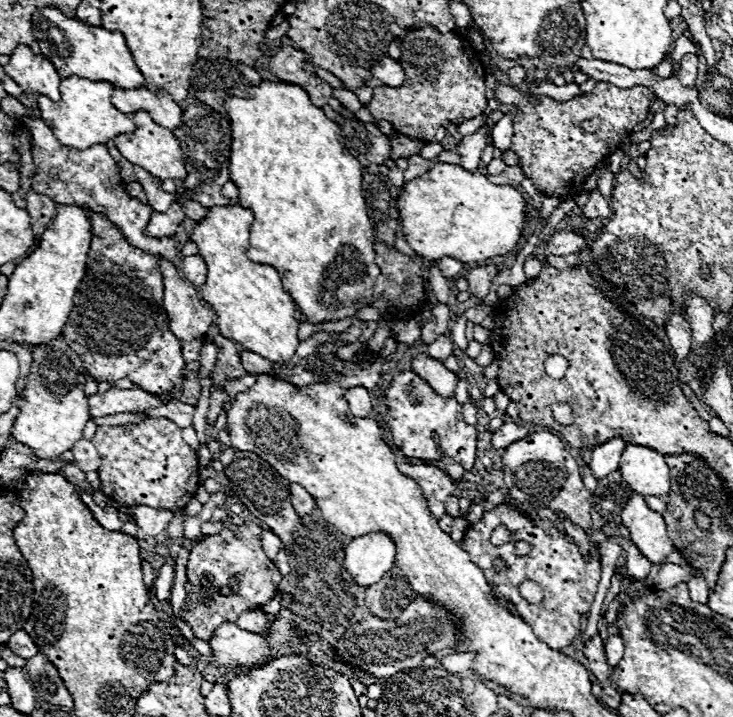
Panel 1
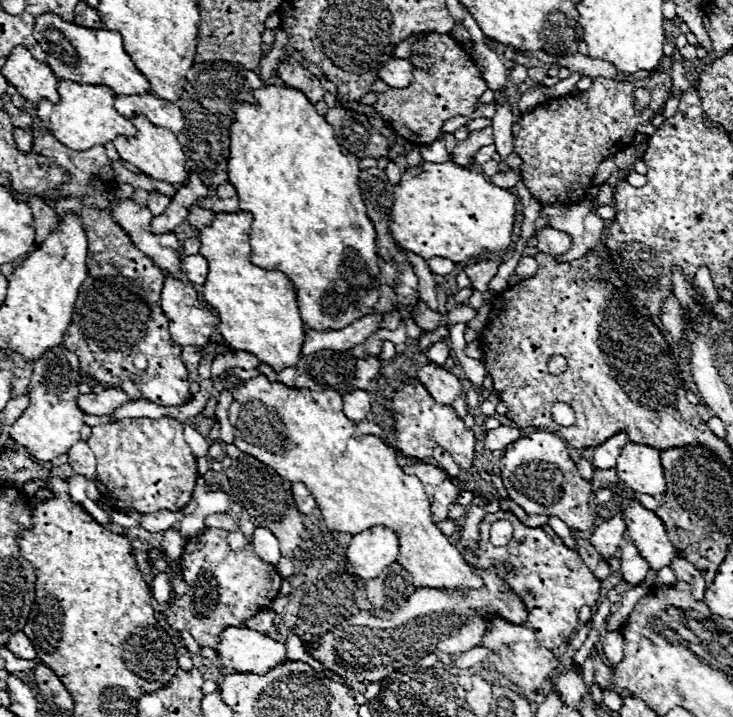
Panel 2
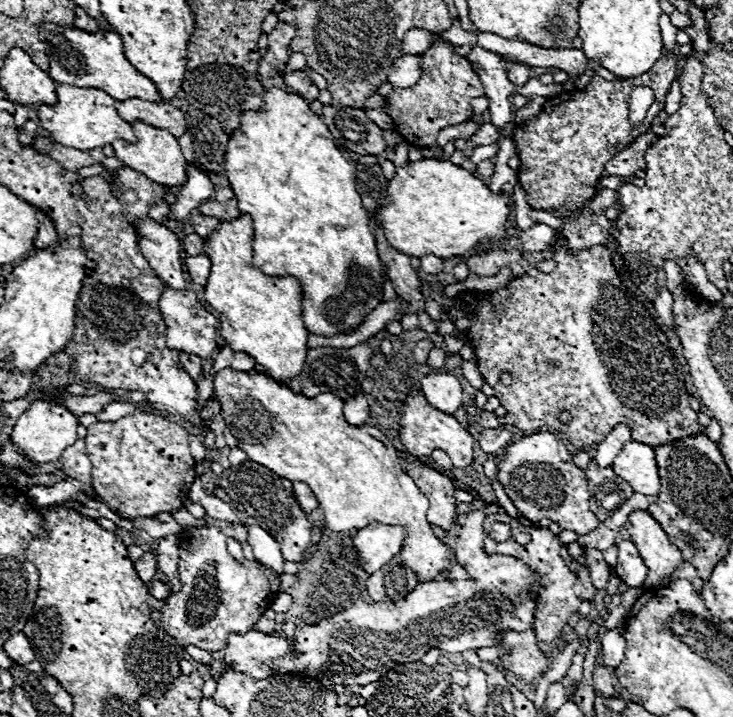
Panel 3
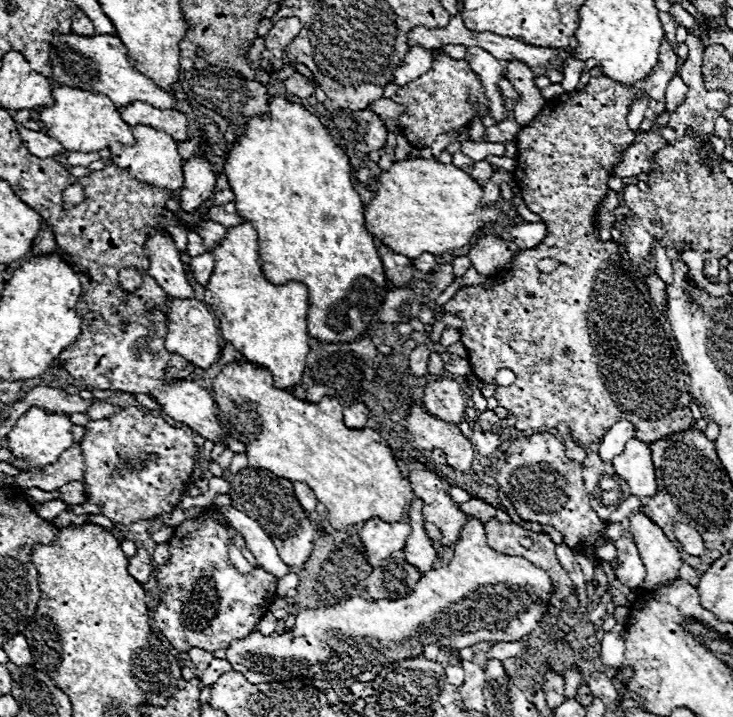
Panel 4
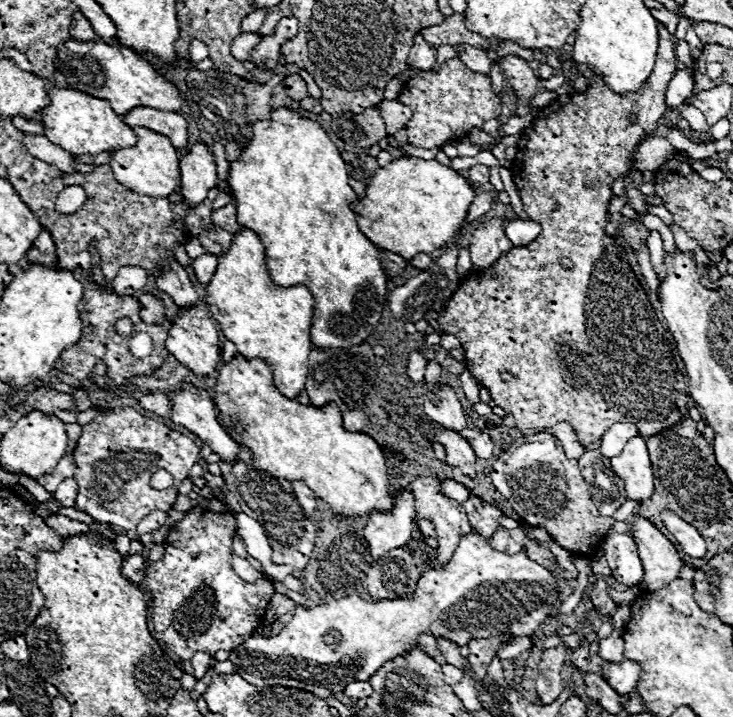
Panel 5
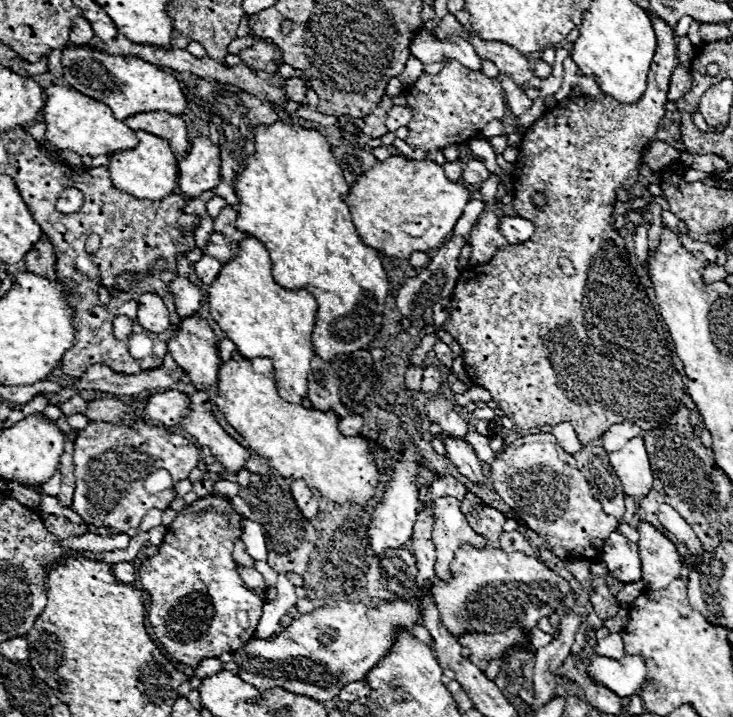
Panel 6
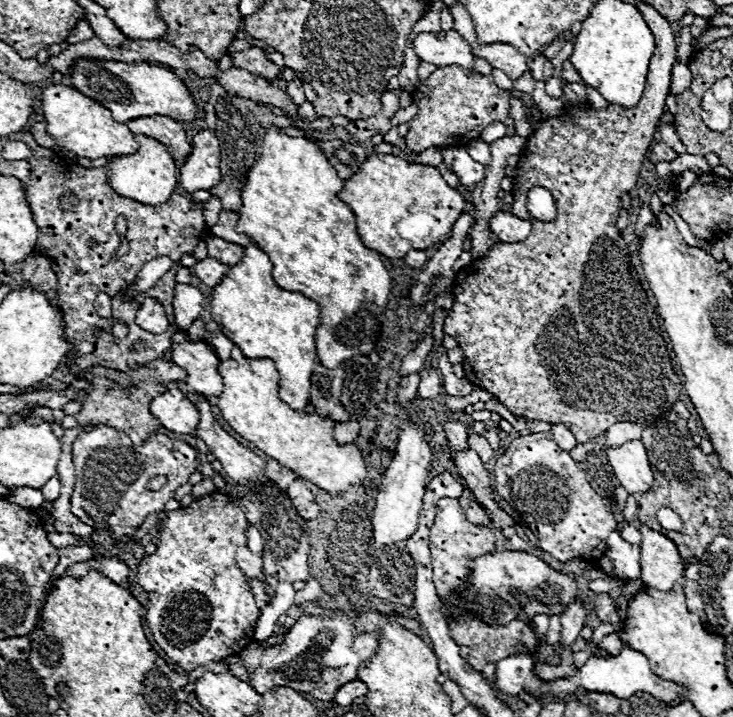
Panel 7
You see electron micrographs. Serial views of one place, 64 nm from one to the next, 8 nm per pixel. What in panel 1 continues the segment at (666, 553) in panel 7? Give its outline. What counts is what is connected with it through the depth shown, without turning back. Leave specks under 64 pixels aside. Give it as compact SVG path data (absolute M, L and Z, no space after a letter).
M632 494L626 508L620 512L620 518L630 530L632 542L652 564L664 560L676 550L668 536L662 514L650 510L642 494Z

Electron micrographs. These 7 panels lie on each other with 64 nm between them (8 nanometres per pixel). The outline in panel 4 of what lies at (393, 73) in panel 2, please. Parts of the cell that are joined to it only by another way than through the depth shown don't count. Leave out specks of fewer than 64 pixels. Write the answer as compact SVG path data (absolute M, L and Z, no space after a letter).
M420 46L412 48L402 60L402 68L398 68L398 72L394 72L392 82L398 86L410 84L414 78L418 78L430 70L430 62L432 62L432 54L428 50L424 50Z

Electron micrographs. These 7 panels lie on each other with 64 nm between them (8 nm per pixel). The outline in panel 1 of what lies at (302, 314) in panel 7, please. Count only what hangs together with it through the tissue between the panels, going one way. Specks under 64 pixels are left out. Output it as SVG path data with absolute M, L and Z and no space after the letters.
M234 204L234 206L208 208L206 218L198 220L192 226L190 240L198 246L198 254L204 258L208 266L208 280L200 288L200 296L216 312L216 324L224 338L238 342L248 352L256 352L270 362L288 362L298 348L298 322L294 318L294 300L286 290L282 290L280 274L272 266L248 260L246 250L248 250L248 232L252 222L254 222L252 210Z

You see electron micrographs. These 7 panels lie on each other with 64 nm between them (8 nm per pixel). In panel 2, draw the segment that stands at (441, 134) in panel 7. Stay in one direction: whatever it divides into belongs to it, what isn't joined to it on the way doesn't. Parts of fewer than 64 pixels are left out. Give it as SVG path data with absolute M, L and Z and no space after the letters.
M436 32L422 34L422 38L412 44L410 62L414 64L414 80L412 80L410 88L388 88L386 92L378 92L376 94L378 100L372 108L386 122L390 122L390 126L394 128L396 134L406 138L408 142L412 142L412 144L430 144L438 138L438 132L440 132L440 128L446 120L450 120L458 114L468 116L474 110L478 110L480 96L486 92L488 86L486 86L478 66L474 64L474 60L468 56L468 52L450 34L436 34Z

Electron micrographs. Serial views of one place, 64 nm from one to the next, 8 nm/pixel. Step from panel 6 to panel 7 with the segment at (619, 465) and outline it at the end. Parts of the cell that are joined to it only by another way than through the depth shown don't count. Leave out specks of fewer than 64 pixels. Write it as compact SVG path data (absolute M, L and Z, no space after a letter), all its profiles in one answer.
M630 440L620 448L606 448L606 456L628 494L648 492L652 488L654 476L642 440Z

